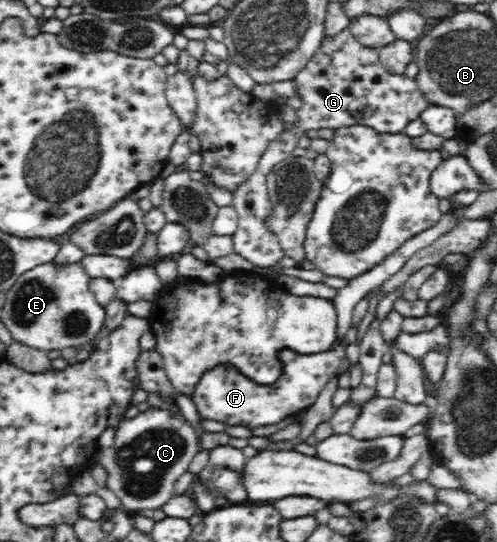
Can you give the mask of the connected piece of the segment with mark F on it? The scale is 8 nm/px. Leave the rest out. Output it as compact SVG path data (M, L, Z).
M342 344L330 351L312 355L298 355L291 350L284 350L279 354L279 360L284 366L284 372L275 383L267 386L257 384L229 364L203 373L191 397L200 417L249 429L275 425L285 417L307 411L316 402L329 379L339 378L351 369L346 358L346 347Z

